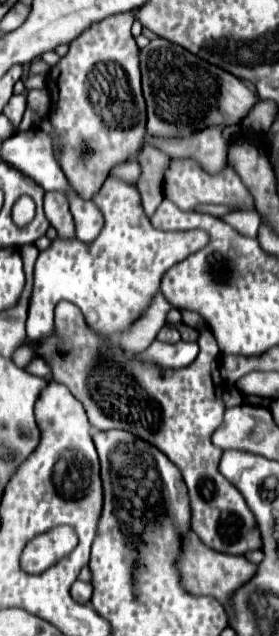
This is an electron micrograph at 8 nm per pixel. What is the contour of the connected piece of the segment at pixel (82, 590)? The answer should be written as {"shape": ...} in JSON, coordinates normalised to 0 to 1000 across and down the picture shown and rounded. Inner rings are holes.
{"shape":[[[265,915],[258,925],[251,925],[251,937],[287,947],[287,950],[315,950],[323,947],[323,937],[330,937],[330,921],[323,918],[301,918],[301,915]]]}

